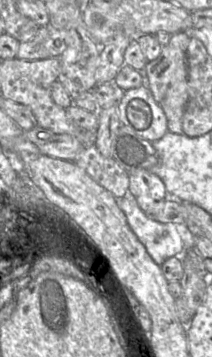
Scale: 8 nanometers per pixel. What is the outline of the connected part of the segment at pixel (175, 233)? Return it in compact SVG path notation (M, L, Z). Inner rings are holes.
M128 192L116 198L127 223L156 264L161 266L168 258L181 256L192 248L190 237L174 223L160 223L148 216Z

